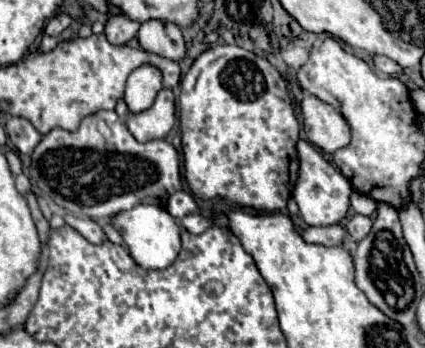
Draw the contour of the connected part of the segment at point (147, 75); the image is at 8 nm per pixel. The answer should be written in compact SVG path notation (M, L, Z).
M145 64L133 70L127 78L127 88L125 88L125 104L129 106L129 112L137 114L151 108L161 88L163 88L161 72L155 66Z

